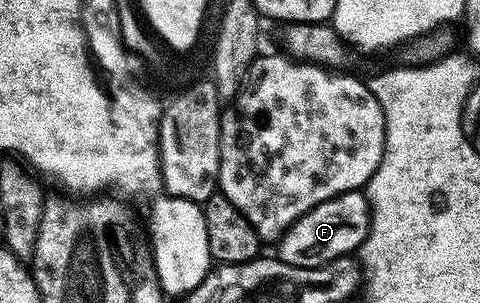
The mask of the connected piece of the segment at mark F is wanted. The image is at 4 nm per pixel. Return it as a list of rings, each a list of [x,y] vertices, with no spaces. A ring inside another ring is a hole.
[[[352,190],[315,204],[311,212],[299,216],[275,243],[276,257],[295,268],[315,268],[336,258],[360,251],[369,231],[369,199],[361,190]]]

